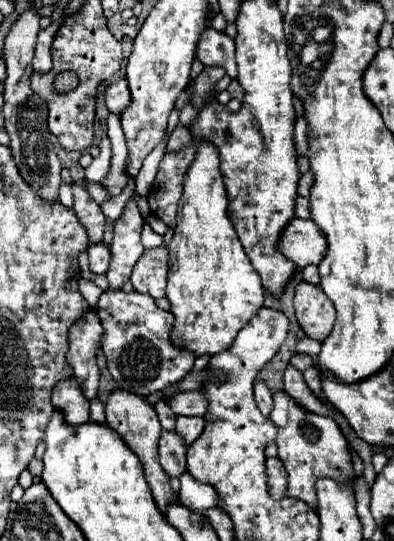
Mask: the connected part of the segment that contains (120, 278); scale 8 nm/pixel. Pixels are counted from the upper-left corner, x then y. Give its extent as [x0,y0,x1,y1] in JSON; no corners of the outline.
[105,199,145,289]

